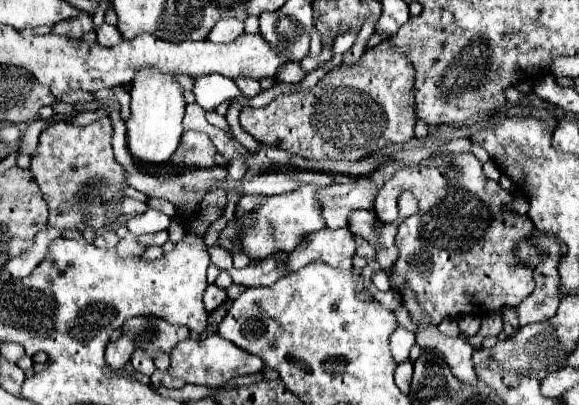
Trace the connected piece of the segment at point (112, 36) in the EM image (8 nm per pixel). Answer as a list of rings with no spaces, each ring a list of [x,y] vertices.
[[[103,23],[103,25],[99,27],[99,31],[97,31],[97,43],[99,43],[99,45],[103,45],[103,47],[113,47],[113,45],[119,45],[121,41],[123,41],[123,37],[121,37],[121,33],[119,33],[117,27],[107,25],[107,23]]]

